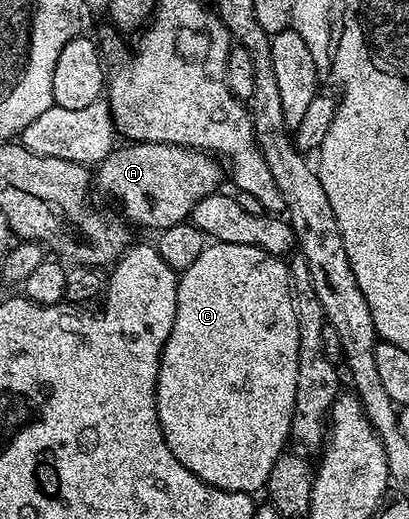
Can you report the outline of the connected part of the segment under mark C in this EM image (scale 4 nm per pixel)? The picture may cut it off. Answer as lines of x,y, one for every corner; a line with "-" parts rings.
213,242
206,245
203,256
191,264
191,268
180,271
177,284
177,311
175,324
171,328
171,336
167,336
167,344
161,353
159,376
157,377
157,415
163,436
167,440
167,448
199,480
217,490
243,492
250,496
256,490
266,489
271,468
275,468
275,460
286,449
293,428
293,409
295,408
295,392
297,391
297,373
299,372
299,324
295,320
293,307
293,288
291,270
284,266
282,259
276,254
268,254
247,244
227,244

